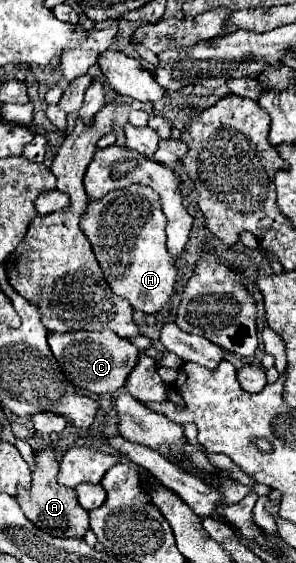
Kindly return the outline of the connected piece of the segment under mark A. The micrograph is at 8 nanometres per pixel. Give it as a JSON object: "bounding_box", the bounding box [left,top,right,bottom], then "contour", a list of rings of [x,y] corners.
{"bounding_box":[18,448,90,538],"contour":[[[46,448],[46,450],[36,450],[34,454],[36,454],[36,468],[32,470],[32,488],[26,490],[26,492],[18,492],[18,504],[20,504],[22,512],[26,514],[26,518],[34,526],[44,528],[50,536],[84,538],[84,534],[90,528],[88,512],[84,508],[80,508],[74,490],[70,490],[66,486],[60,486],[56,482],[58,462],[56,462],[54,450]]]}

